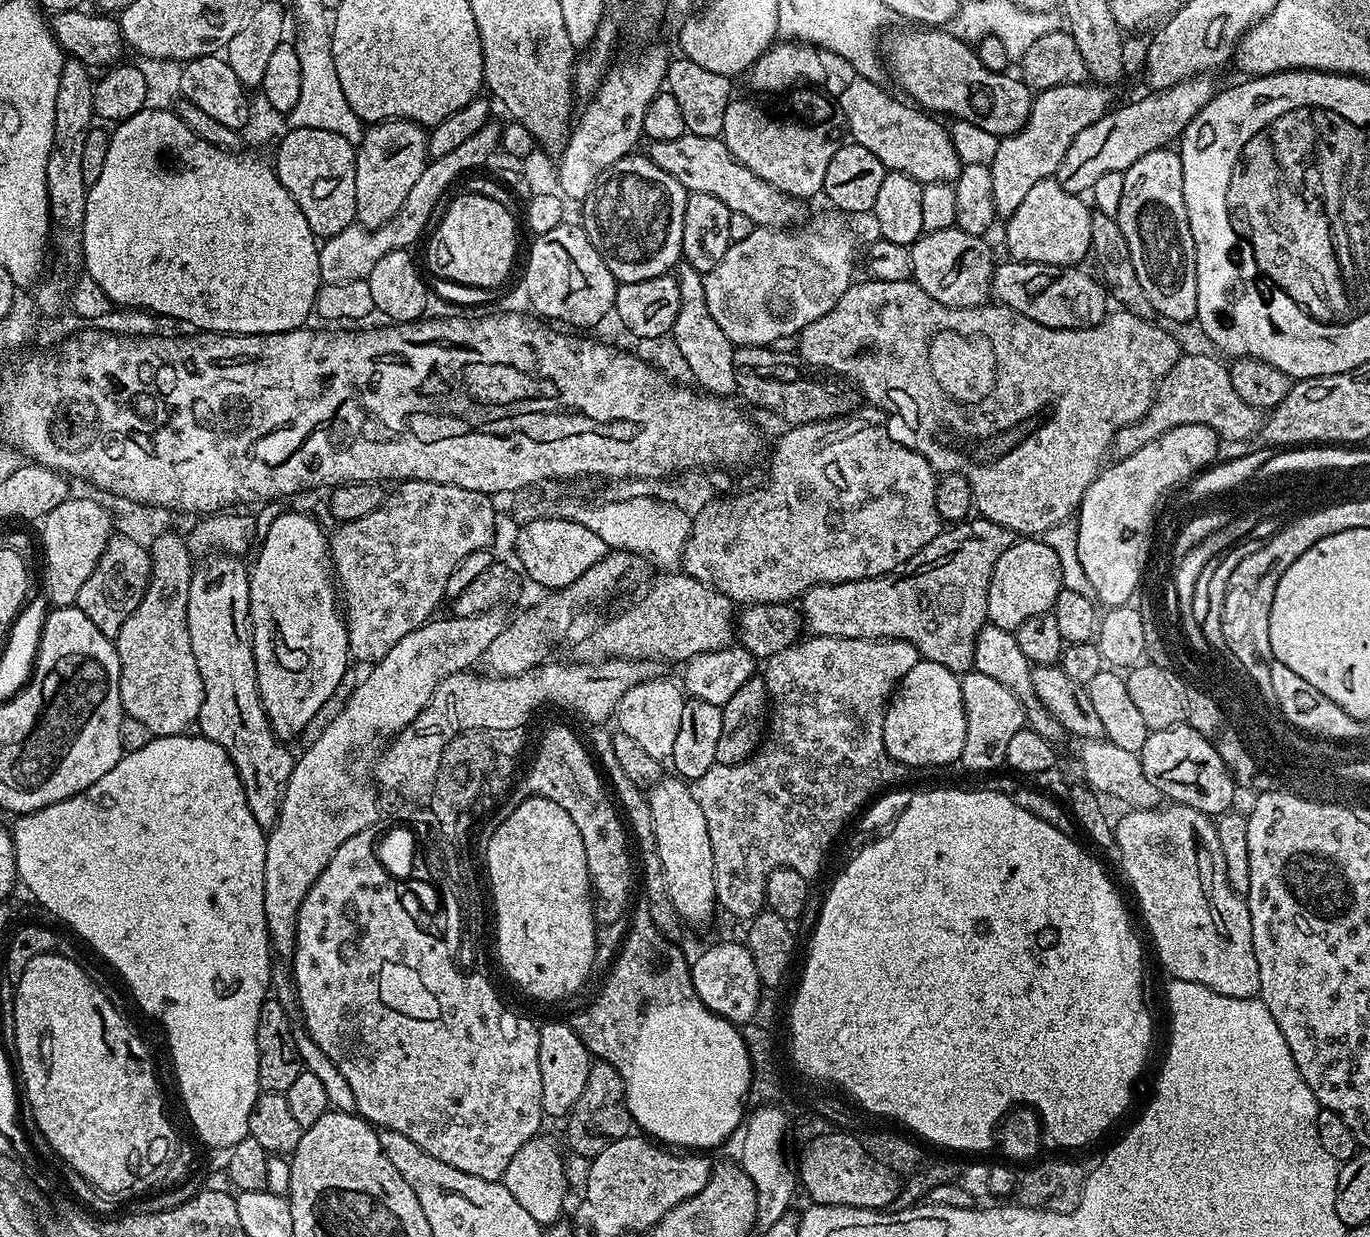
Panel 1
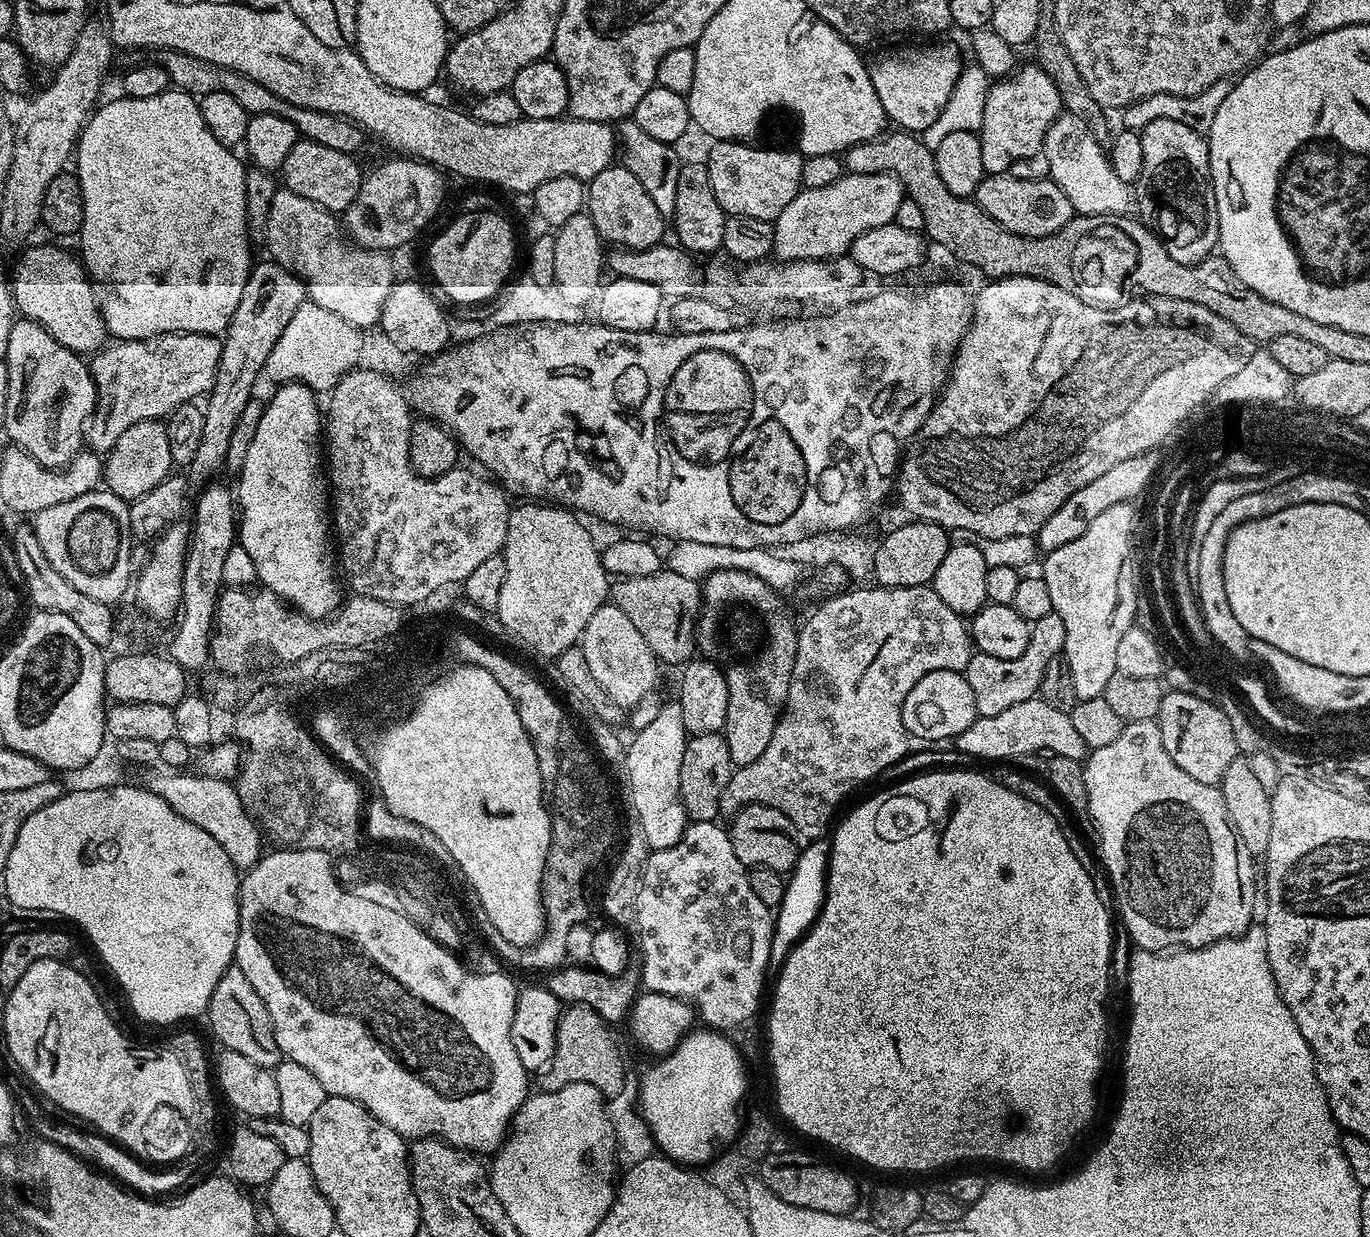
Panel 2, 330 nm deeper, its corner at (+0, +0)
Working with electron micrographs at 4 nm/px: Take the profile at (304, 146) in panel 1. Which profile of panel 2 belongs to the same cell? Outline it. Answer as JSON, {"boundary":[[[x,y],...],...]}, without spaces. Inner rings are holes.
{"boundary":[[[297,139],[294,150],[286,154],[286,162],[282,169],[283,187],[289,188],[302,198],[310,198],[318,206],[322,206],[333,214],[343,214],[354,202],[360,189],[362,171],[356,165],[357,157],[347,152],[330,150],[330,146],[322,146],[313,140]]]}

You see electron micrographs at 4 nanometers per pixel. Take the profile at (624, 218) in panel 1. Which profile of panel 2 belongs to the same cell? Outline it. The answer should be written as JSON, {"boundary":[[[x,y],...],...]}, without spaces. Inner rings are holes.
{"boundary":[[[613,166],[602,170],[586,184],[586,212],[591,216],[601,241],[620,248],[649,248],[661,243],[665,217],[660,215],[658,206],[650,202],[650,194],[642,190],[642,182],[630,170]]]}

